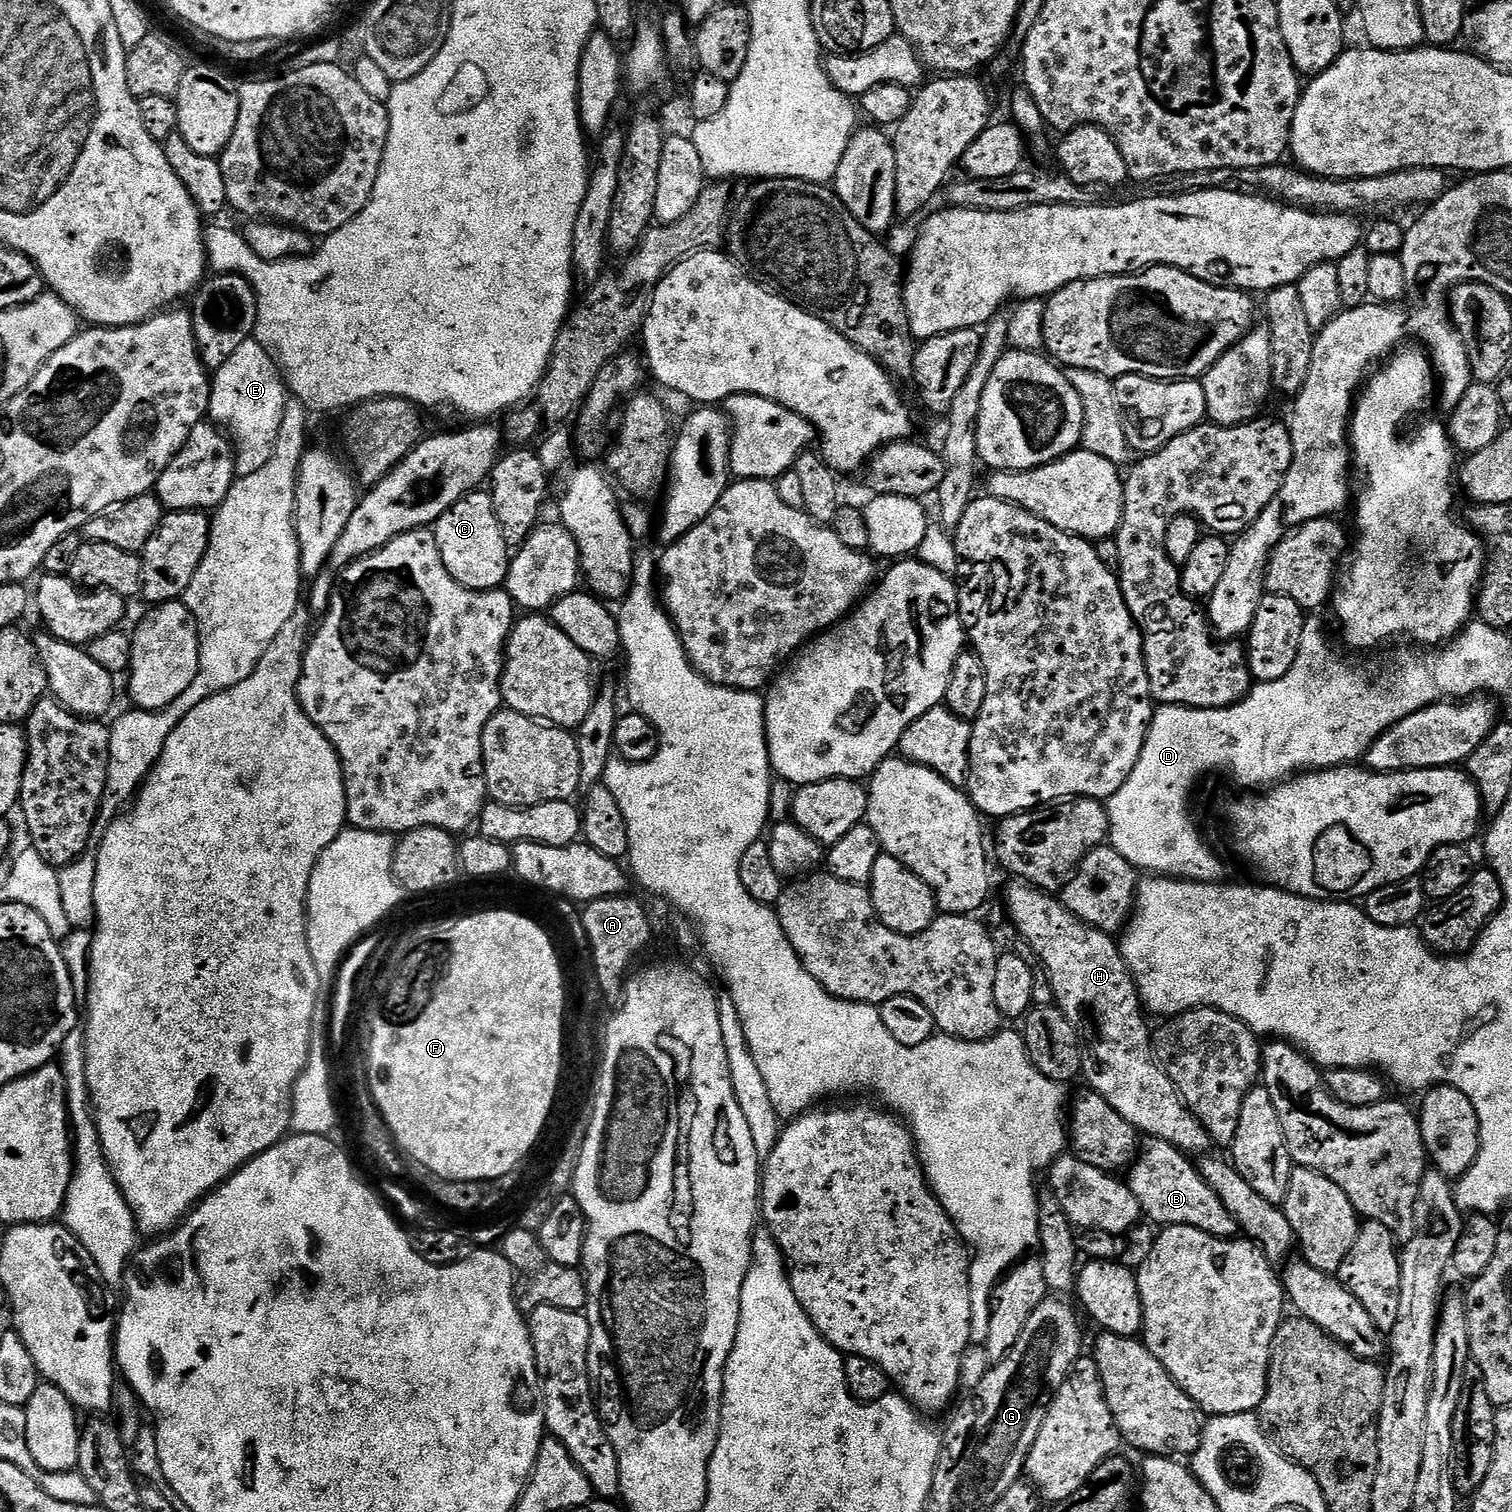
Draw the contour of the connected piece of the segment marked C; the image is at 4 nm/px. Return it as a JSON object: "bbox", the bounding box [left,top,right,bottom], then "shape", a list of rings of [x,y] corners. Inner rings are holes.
{"bbox":[434,490,510,592],"shape":[[[477,490],[454,502],[436,519],[434,531],[438,554],[442,554],[442,562],[454,582],[475,592],[495,592],[507,581],[510,549],[506,538],[502,538],[494,502],[487,491]]]}

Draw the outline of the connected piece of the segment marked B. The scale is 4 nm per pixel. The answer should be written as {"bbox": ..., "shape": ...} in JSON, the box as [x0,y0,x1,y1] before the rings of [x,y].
{"bbox":[1126,1139,1238,1237],"shape":[[[1149,1139],[1147,1143],[1148,1149],[1135,1157],[1126,1172],[1126,1183],[1134,1198],[1138,1198],[1141,1213],[1156,1226],[1181,1224],[1194,1226],[1212,1236],[1235,1237],[1238,1229],[1230,1210],[1226,1210],[1222,1198],[1210,1190],[1199,1167],[1191,1164],[1188,1161],[1191,1159],[1170,1142]]]}

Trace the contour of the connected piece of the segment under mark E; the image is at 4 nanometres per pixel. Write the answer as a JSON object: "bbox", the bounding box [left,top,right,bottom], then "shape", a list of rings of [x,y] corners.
{"bbox":[207,338,288,477],"shape":[[[254,338],[242,342],[233,357],[213,373],[211,379],[211,396],[208,399],[207,415],[209,419],[221,429],[224,429],[231,438],[235,455],[235,466],[237,477],[246,474],[254,474],[257,470],[266,466],[273,454],[273,448],[277,442],[278,430],[284,420],[284,410],[288,401],[287,387],[279,369],[263,346]]]}

